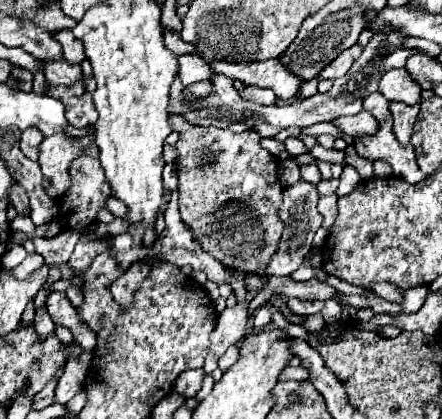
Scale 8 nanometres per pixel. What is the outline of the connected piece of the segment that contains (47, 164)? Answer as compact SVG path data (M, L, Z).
M52 134L44 138L40 144L40 154L38 154L38 164L42 168L42 174L50 180L46 194L54 198L62 198L66 190L70 188L70 176L68 176L68 162L76 158L84 148L90 146L88 136L82 138L82 144L76 148L74 140L64 136L64 134Z

